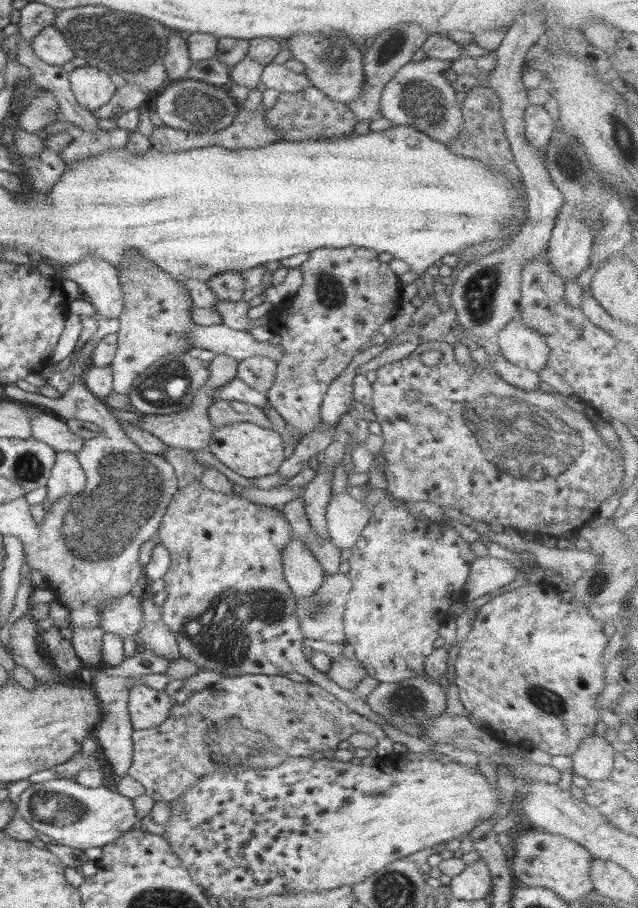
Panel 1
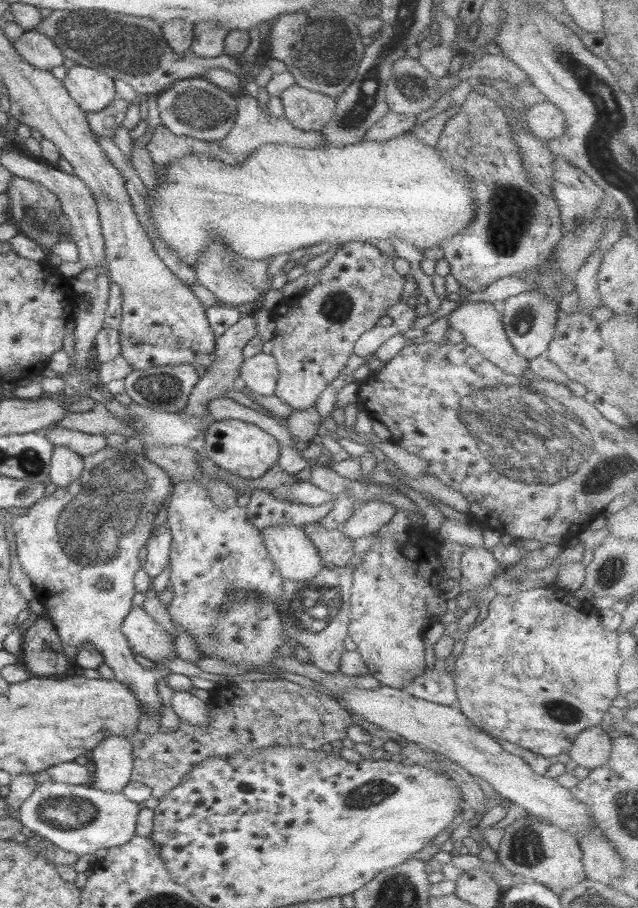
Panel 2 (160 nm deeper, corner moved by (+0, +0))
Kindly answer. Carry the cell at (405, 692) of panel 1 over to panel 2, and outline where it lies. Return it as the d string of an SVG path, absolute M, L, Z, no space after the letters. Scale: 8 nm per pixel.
M437 663L435 668L426 668L422 675L405 688L406 694L420 700L458 708L455 680L447 670L448 668L440 663Z

